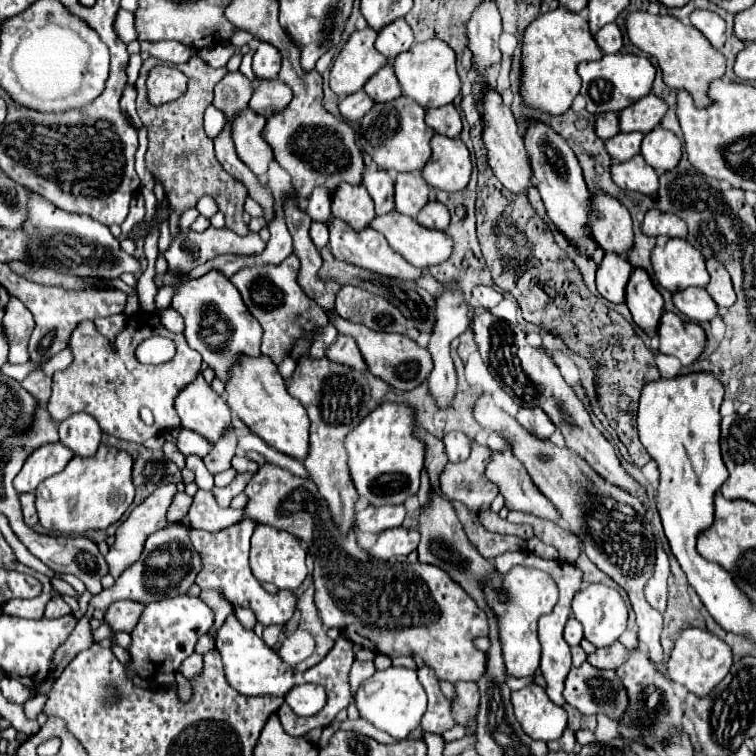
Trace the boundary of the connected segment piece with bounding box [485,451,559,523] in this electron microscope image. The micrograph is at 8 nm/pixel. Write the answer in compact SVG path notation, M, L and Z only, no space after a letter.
M493 451L485 475L499 485L499 491L505 497L505 507L509 511L523 511L559 523L559 513L545 497L541 497L539 489L531 485L531 477L527 477L523 465L511 457L511 451Z

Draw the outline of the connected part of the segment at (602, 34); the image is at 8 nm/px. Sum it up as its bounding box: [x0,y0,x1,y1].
[593,23,623,53]

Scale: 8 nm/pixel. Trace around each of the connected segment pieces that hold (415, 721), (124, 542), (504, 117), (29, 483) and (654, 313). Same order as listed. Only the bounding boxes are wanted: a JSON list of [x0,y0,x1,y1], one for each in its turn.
[[355,667,427,741],[105,485,177,577],[483,91,533,195],[13,441,75,493],[627,269,663,331]]

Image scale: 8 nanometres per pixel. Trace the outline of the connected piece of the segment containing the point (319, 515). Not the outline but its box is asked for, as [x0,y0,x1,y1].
[241,465,487,683]

